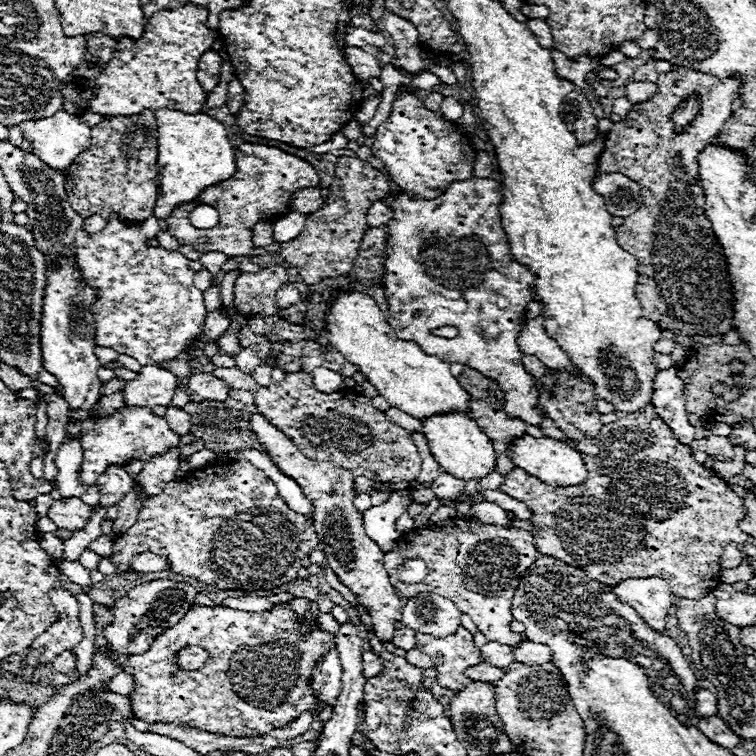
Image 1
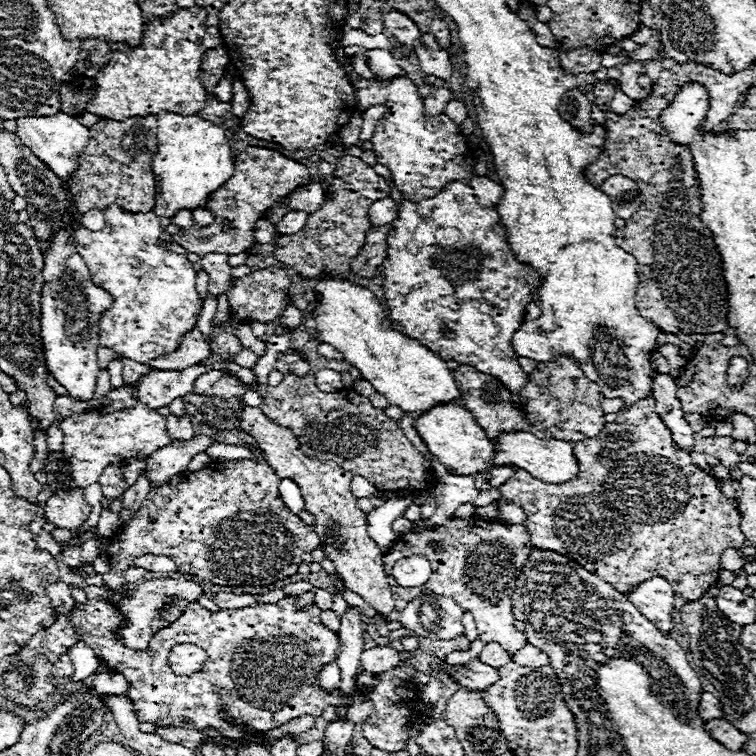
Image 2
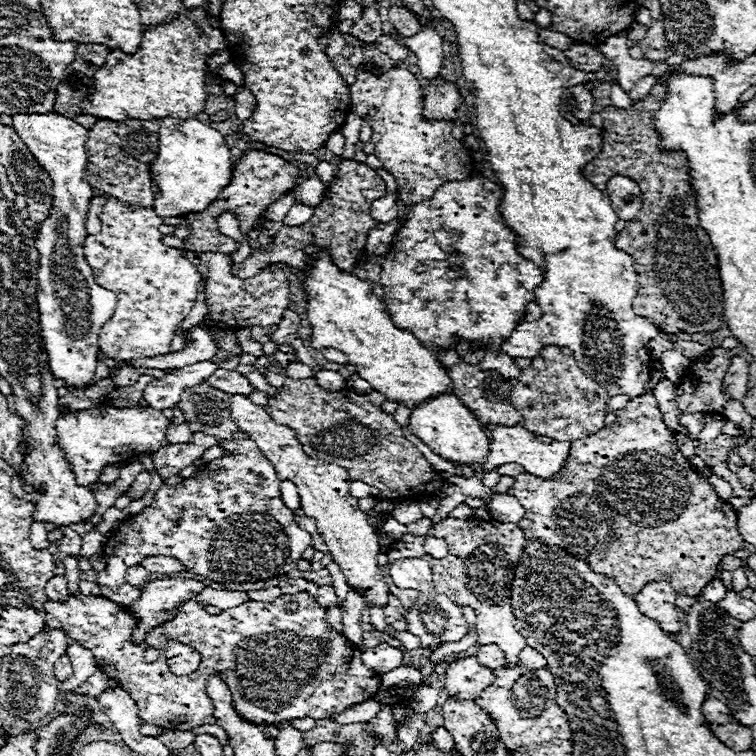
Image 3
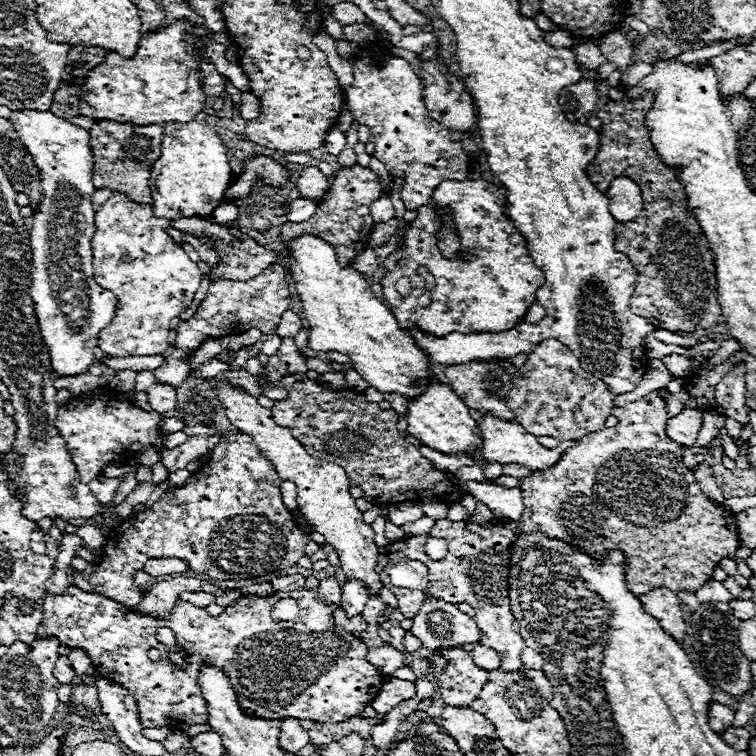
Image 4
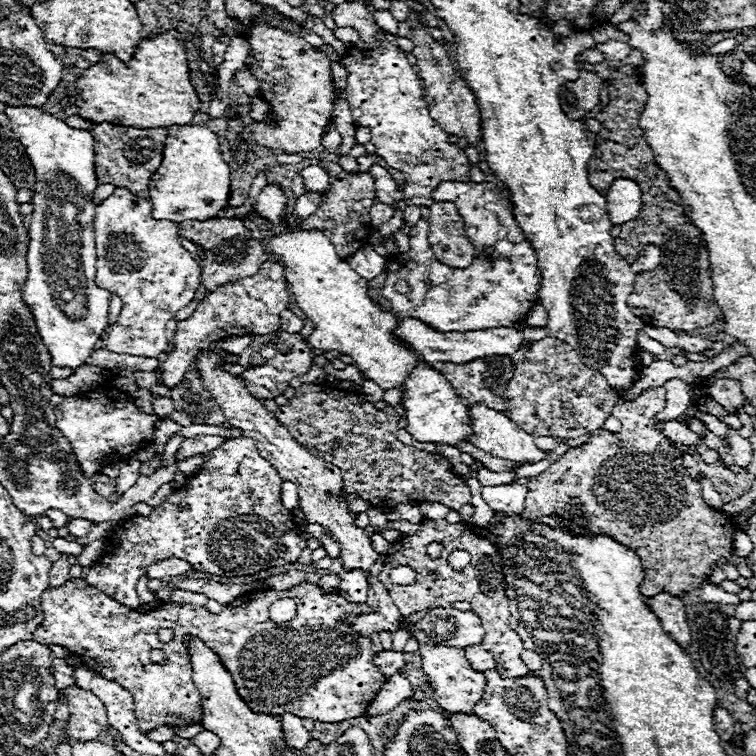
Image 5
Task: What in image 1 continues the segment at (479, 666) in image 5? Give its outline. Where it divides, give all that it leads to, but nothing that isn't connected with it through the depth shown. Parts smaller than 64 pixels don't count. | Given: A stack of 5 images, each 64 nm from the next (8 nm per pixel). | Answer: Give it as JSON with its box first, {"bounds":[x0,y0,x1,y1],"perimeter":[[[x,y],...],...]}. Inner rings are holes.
{"bounds":[480,642,514,668],"perimeter":[[[488,642],[486,646],[482,646],[480,654],[482,654],[484,662],[490,662],[492,666],[498,666],[498,668],[504,668],[504,666],[514,662],[512,648],[504,646],[504,644],[498,644],[498,642]]]}

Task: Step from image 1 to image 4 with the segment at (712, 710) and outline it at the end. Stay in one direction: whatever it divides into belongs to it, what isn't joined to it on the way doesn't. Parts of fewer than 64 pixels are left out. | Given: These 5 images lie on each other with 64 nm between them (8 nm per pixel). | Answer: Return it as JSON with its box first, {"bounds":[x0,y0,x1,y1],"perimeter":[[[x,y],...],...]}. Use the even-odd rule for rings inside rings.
{"bounds":[708,702,734,734],"perimeter":[[[712,702],[710,710],[708,710],[708,722],[712,722],[712,730],[722,734],[724,730],[728,730],[734,724],[734,712],[724,704]]]}

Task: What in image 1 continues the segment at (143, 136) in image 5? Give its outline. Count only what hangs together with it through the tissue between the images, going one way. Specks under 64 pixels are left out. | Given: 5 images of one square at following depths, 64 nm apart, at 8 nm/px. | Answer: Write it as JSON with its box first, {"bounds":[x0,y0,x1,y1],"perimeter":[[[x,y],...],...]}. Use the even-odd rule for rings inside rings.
{"bounds":[66,110,158,220],"perimeter":[[[146,110],[136,116],[128,118],[104,118],[100,124],[92,126],[92,146],[76,158],[76,164],[68,168],[66,190],[70,206],[82,216],[88,218],[90,214],[102,214],[106,220],[110,212],[116,212],[124,220],[144,220],[152,216],[156,198],[158,198],[158,170],[156,170],[156,156],[158,156],[158,130],[154,112]]]}

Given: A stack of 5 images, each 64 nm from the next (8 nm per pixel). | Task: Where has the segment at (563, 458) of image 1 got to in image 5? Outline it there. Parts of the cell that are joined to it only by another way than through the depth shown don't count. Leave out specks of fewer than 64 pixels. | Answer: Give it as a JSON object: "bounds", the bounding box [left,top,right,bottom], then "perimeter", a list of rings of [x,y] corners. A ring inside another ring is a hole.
{"bounds":[468,402,546,464],"perimeter":[[[484,402],[470,406],[470,426],[472,426],[472,436],[468,438],[468,442],[472,442],[476,448],[488,452],[490,456],[514,460],[514,462],[532,462],[532,464],[546,456],[546,452],[542,454],[542,450],[536,448],[534,436],[526,434],[520,426],[516,426],[504,412],[490,410]]]}

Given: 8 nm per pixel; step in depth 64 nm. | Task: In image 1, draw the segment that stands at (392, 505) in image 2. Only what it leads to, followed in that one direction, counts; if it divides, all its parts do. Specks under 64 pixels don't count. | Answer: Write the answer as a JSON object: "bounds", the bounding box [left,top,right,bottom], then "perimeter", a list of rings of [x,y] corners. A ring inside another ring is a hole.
{"bounds":[362,490,412,552],"perimeter":[[[398,490],[398,492],[390,494],[386,504],[372,506],[370,510],[362,512],[364,530],[380,546],[382,552],[388,552],[396,546],[400,532],[396,532],[394,522],[408,510],[410,504],[412,504],[410,494],[406,494],[406,490]]]}

